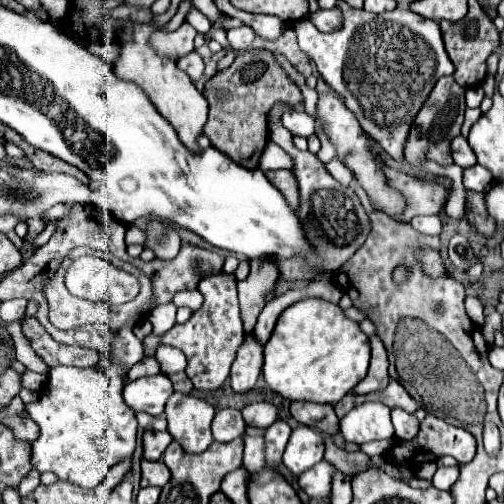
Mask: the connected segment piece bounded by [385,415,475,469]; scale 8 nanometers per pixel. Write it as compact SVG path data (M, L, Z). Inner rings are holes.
M427 415L421 421L419 433L411 441L393 441L393 447L385 453L385 459L389 463L405 467L405 469L417 469L417 467L413 467L413 461L425 463L425 461L435 461L445 455L451 455L461 463L469 463L475 457L475 437L469 431L465 431L463 427L455 427L435 415ZM403 447L407 447L407 449L403 449Z

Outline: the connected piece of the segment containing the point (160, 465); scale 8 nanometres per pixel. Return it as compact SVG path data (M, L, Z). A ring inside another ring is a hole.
M141 461L141 487L157 485L163 487L169 481L169 469L163 461Z

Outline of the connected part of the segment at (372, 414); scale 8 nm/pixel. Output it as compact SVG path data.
M363 403L351 409L341 419L341 435L345 441L351 443L367 443L367 441L377 441L377 439L391 439L393 437L393 425L389 417L389 407L383 403Z

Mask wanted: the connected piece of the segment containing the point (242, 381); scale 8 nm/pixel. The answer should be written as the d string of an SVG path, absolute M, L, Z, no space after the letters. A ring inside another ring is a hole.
M245 335L235 361L231 365L231 387L235 393L247 393L255 387L263 367L263 347L255 341L255 335Z

